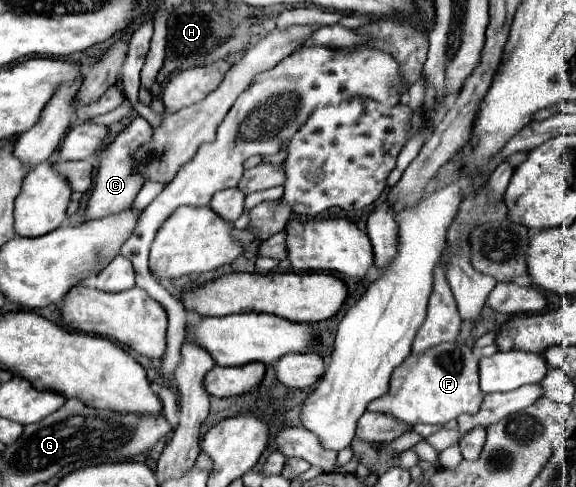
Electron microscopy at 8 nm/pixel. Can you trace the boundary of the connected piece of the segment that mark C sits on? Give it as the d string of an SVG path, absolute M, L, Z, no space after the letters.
M141 116L133 118L131 124L99 154L99 170L95 174L93 180L93 190L87 202L87 210L85 210L85 220L89 218L101 218L105 214L115 214L125 210L127 206L131 206L131 202L135 200L137 192L143 186L143 178L141 174L135 172L133 168L133 154L145 146L149 140L153 138L153 128L149 126L147 120L143 120Z

